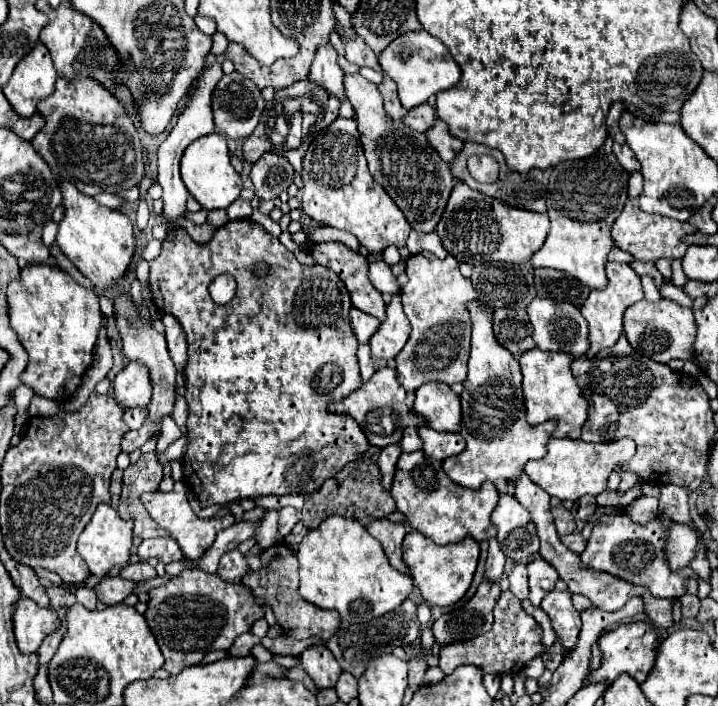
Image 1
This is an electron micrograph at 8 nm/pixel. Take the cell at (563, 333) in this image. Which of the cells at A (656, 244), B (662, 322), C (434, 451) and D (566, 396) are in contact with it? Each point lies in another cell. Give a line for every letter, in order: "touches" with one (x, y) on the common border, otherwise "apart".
A: apart
B: apart
C: apart
D: touches (555, 351)

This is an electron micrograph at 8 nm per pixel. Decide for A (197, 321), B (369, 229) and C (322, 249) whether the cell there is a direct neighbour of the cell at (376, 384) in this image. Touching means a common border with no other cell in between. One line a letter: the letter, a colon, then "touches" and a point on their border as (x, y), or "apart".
A: touches (344, 396)
B: apart
C: apart

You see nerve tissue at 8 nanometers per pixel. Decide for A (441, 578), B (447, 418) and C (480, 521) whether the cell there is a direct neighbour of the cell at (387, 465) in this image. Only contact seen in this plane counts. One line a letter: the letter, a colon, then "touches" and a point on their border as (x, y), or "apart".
A: apart
B: apart
C: touches (394, 471)

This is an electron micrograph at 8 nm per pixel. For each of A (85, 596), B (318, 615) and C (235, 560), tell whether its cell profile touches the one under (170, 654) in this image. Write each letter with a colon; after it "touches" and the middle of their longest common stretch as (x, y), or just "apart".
A: apart
B: touches (248, 587)
C: touches (226, 580)

